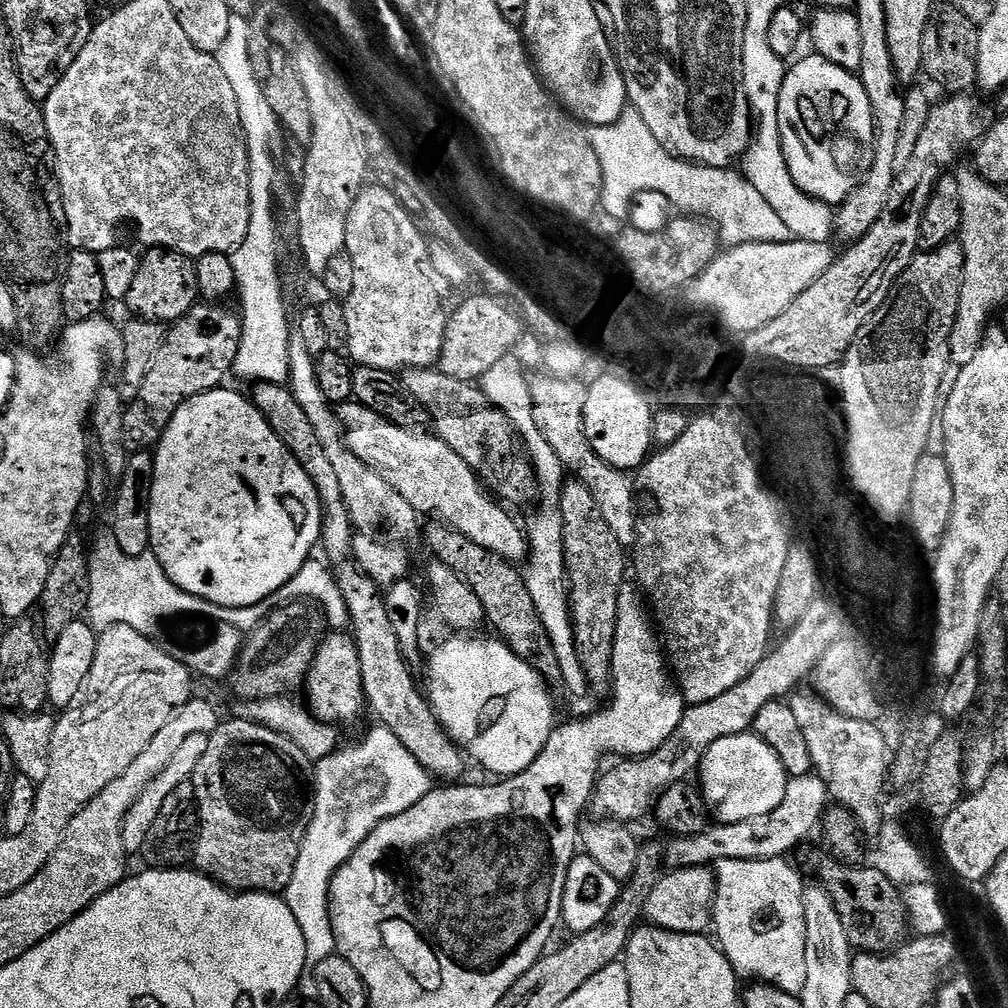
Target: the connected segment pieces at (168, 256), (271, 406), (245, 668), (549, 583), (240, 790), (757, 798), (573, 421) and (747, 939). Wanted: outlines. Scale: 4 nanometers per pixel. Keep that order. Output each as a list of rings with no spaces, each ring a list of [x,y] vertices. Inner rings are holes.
[[[152,248],[145,252],[148,253],[143,253],[134,286],[130,286],[126,307],[132,311],[133,317],[171,326],[195,308],[201,299],[196,260],[172,248]]]
[[[257,383],[255,388],[256,393],[251,393],[250,396],[252,403],[264,415],[280,441],[292,451],[302,470],[310,474],[314,486],[320,491],[320,505],[324,508],[322,547],[325,557],[333,565],[340,564],[338,583],[346,606],[350,610],[350,632],[355,639],[362,666],[367,707],[380,719],[377,721],[383,727],[389,728],[394,738],[398,738],[398,742],[402,742],[402,746],[406,746],[406,750],[410,750],[410,754],[418,758],[418,762],[429,776],[440,782],[463,781],[465,753],[461,751],[456,741],[449,737],[432,711],[425,693],[421,687],[419,690],[416,686],[416,680],[411,672],[413,669],[403,656],[398,637],[394,634],[394,626],[390,622],[381,586],[353,564],[353,544],[358,539],[358,533],[351,522],[350,510],[343,500],[338,472],[329,461],[325,447],[314,434],[314,427],[310,424],[310,419],[306,418],[305,411],[295,401],[294,394],[284,384]]]
[[[297,602],[279,608],[257,626],[245,639],[240,659],[232,670],[230,685],[240,700],[251,702],[271,696],[287,697],[303,685],[312,669],[317,650],[326,635],[326,620],[321,609],[308,602]]]
[[[555,511],[552,512],[542,513],[532,524],[533,530],[536,531],[530,536],[530,563],[532,562],[532,565],[523,573],[524,585],[534,599],[536,614],[550,638],[551,648],[558,659],[561,685],[564,684],[572,695],[580,698],[586,694],[589,695],[590,689],[585,670],[581,666],[581,659],[577,654],[567,593],[563,585],[556,586],[558,576],[565,575],[564,547],[561,544],[561,517]]]
[[[250,718],[225,719],[208,737],[206,754],[191,778],[196,791],[198,835],[194,864],[205,876],[237,892],[283,893],[306,838],[316,805],[314,768],[306,754],[289,737],[258,725]]]
[[[751,731],[743,732],[741,736],[718,738],[718,742],[706,750],[698,769],[699,776],[704,799],[714,809],[715,815],[716,812],[720,815],[721,825],[770,814],[782,805],[790,779],[778,754],[774,754],[774,750]]]
[[[547,374],[541,375],[541,380],[531,381],[531,396],[535,408],[537,426],[542,430],[546,442],[554,446],[558,458],[565,469],[575,479],[580,480],[589,488],[598,504],[599,510],[606,518],[610,529],[625,550],[631,549],[636,543],[636,496],[637,489],[634,480],[627,471],[615,468],[606,463],[590,446],[584,433],[584,407],[588,397],[588,389],[579,379],[558,380]]]
[[[721,860],[715,865],[715,919],[720,920],[719,947],[741,977],[752,976],[753,981],[775,984],[776,987],[799,994],[806,986],[806,914],[804,893],[806,884],[787,864],[788,860],[760,861]]]

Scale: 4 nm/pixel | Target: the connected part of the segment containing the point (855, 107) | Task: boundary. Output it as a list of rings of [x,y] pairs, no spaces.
[[[809,54],[787,69],[778,98],[778,130],[794,182],[823,204],[843,204],[871,165],[876,127],[859,75],[818,55]]]

